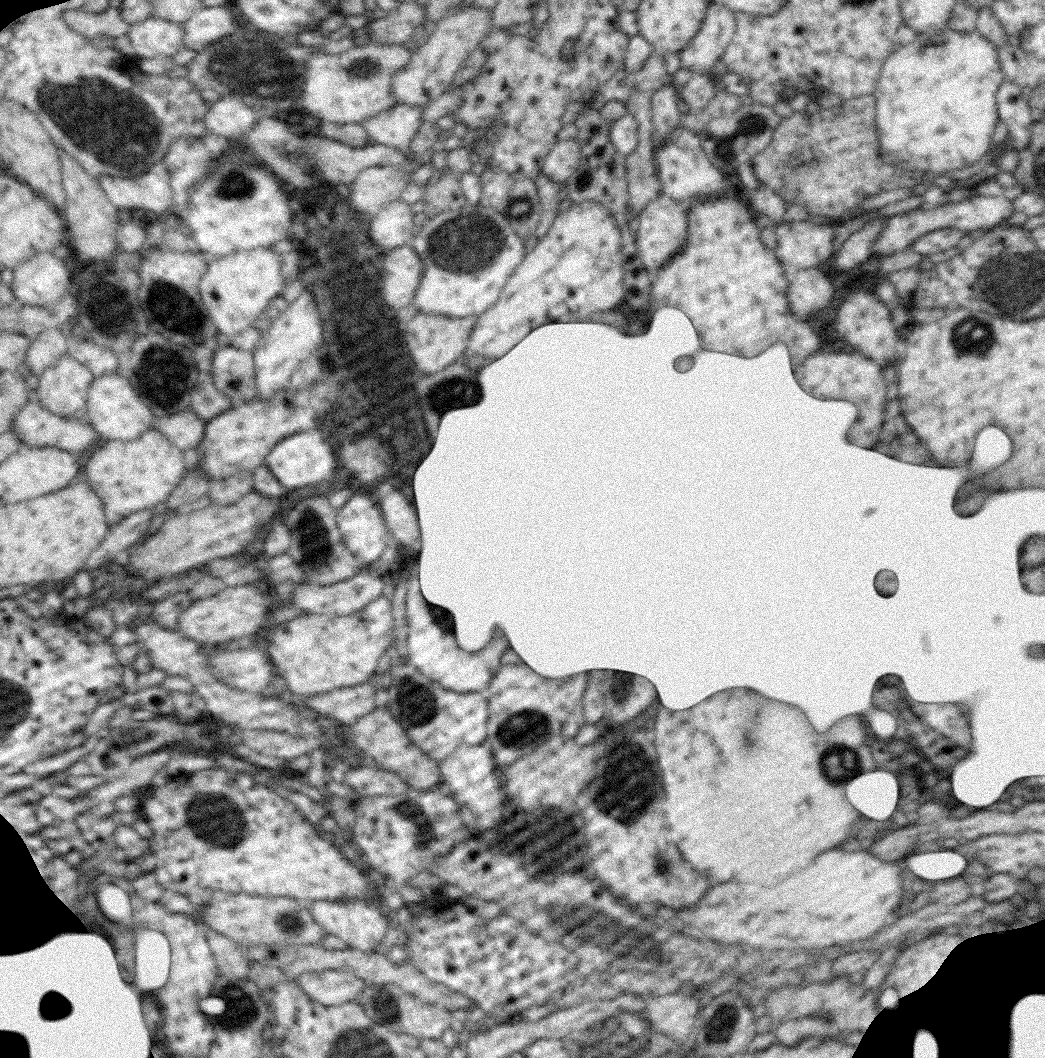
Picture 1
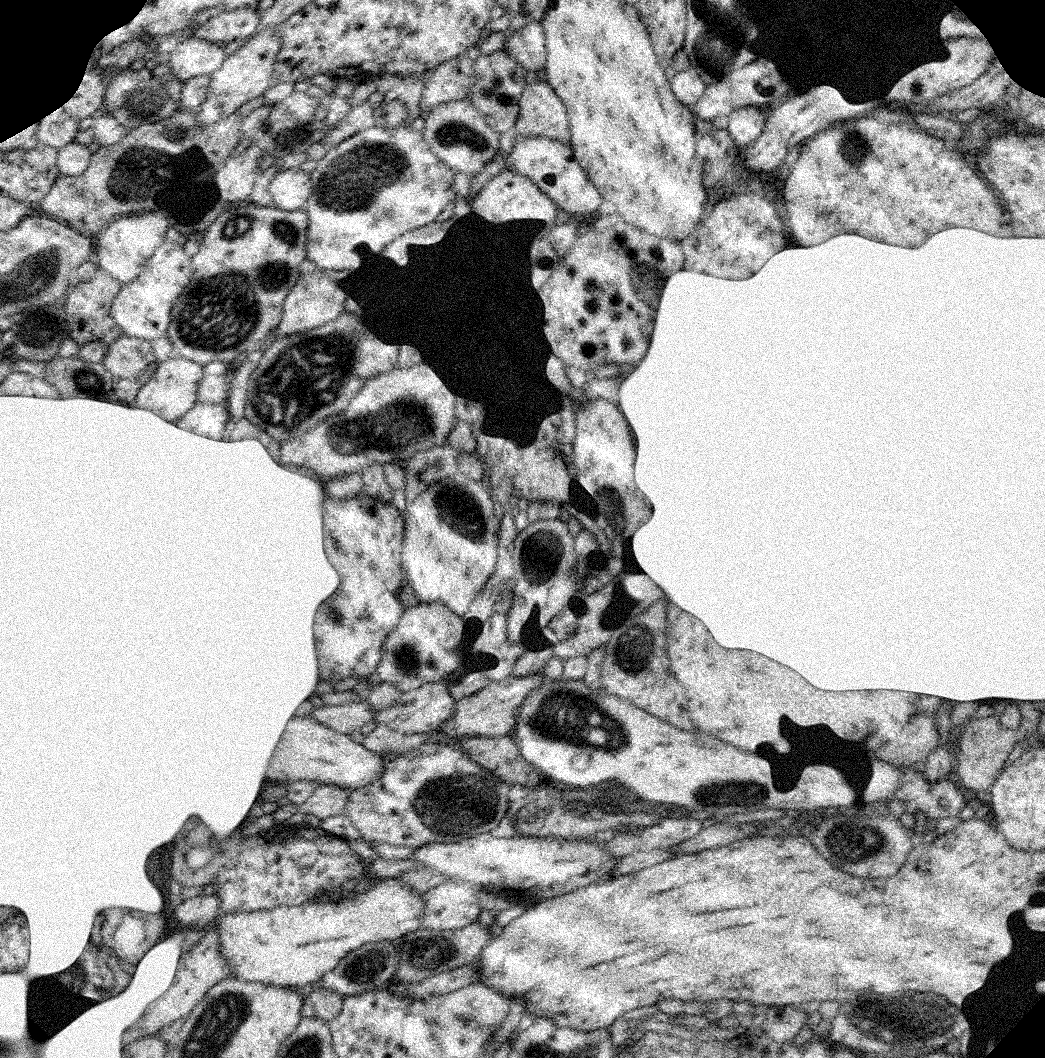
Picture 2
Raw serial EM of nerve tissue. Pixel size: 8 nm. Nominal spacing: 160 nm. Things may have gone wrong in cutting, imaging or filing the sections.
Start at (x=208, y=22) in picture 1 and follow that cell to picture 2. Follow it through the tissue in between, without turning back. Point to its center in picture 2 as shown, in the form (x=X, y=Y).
(x=80, y=100)

